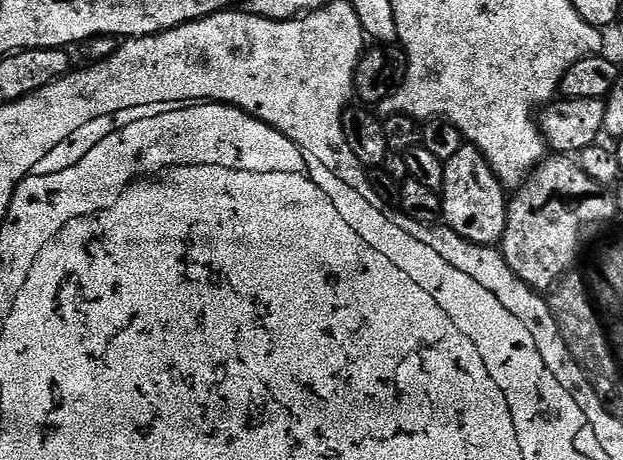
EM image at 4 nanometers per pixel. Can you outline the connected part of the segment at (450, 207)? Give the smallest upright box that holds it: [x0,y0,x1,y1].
[439,143,509,246]

